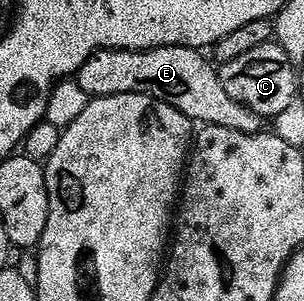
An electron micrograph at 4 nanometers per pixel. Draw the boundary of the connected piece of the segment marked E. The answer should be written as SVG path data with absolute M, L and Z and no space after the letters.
M158 47L152 51L98 51L77 76L79 88L91 99L118 95L153 97L177 109L192 124L237 129L237 133L258 135L264 130L264 116L233 101L221 85L216 64L202 50L193 47Z

